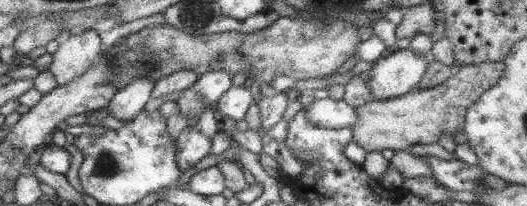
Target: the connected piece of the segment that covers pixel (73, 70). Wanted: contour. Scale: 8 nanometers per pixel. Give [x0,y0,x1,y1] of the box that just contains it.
[48,30,101,86]

